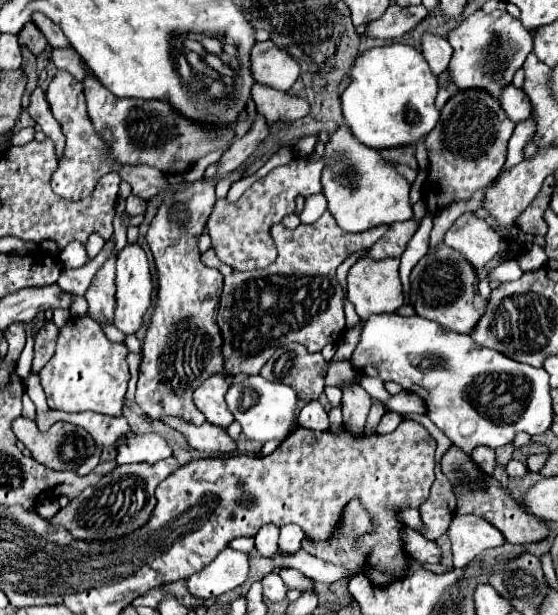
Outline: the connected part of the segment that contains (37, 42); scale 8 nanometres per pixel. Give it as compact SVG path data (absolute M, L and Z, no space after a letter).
M27 22L27 24L23 26L23 32L19 34L19 44L25 46L25 48L29 48L31 54L39 56L39 54L45 50L47 40L45 40L45 36L33 26L33 22Z

